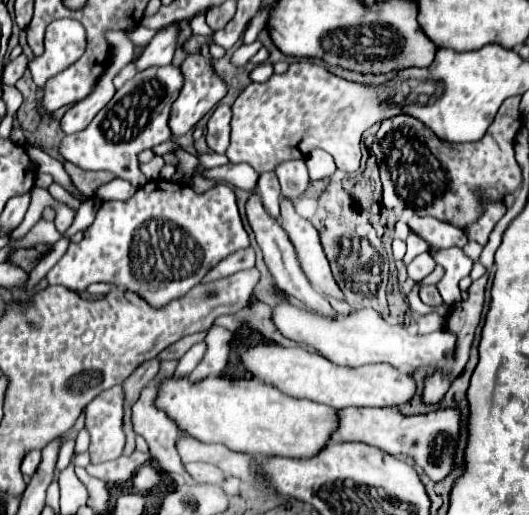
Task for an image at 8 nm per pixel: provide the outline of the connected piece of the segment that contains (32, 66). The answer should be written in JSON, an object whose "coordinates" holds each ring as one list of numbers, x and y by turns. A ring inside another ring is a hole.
{"coordinates":[[57,20,51,22,45,34,45,52,41,56,29,56,27,68,37,86,77,62,85,52,85,30,79,22]]}

